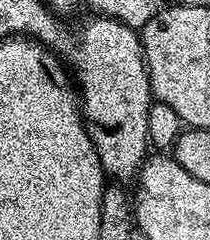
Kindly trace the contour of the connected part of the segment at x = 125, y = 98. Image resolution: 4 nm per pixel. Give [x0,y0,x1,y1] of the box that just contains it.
[74,16,154,184]

